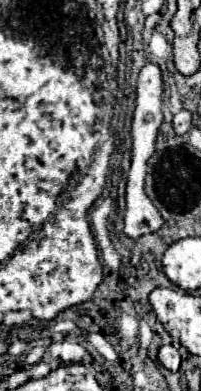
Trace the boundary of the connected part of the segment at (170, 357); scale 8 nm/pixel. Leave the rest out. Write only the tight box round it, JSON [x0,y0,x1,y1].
[157,344,181,372]

